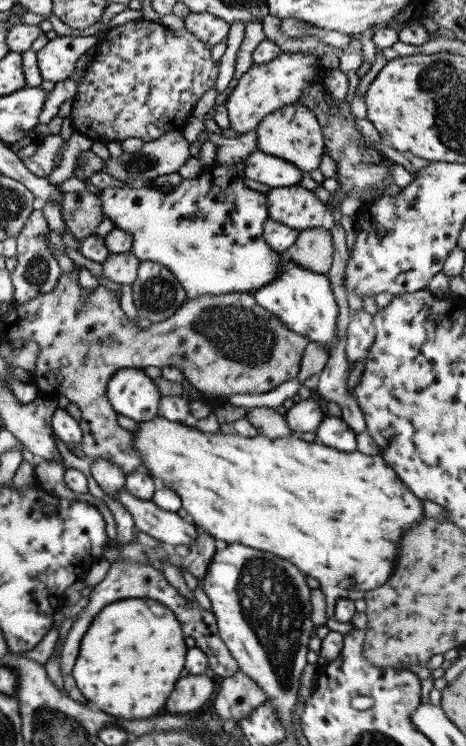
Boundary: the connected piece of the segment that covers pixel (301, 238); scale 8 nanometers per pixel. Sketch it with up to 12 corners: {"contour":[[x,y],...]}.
{"contour":[[298,232],[285,256],[325,275],[332,263],[330,232]]}

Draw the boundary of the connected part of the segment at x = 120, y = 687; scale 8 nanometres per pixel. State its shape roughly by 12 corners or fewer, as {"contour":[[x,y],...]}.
{"contour":[[160,602],[105,606],[71,670],[119,718],[157,714],[185,642]]}

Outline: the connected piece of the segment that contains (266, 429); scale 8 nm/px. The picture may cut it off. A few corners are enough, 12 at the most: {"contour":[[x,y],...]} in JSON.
{"contour":[[265,406],[247,408],[245,419],[265,437],[290,435],[284,415]]}

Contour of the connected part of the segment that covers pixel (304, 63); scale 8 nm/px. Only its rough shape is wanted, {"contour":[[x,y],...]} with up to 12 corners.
{"contour":[[280,51],[252,64],[224,102],[229,128],[254,131],[311,83],[320,57]]}

